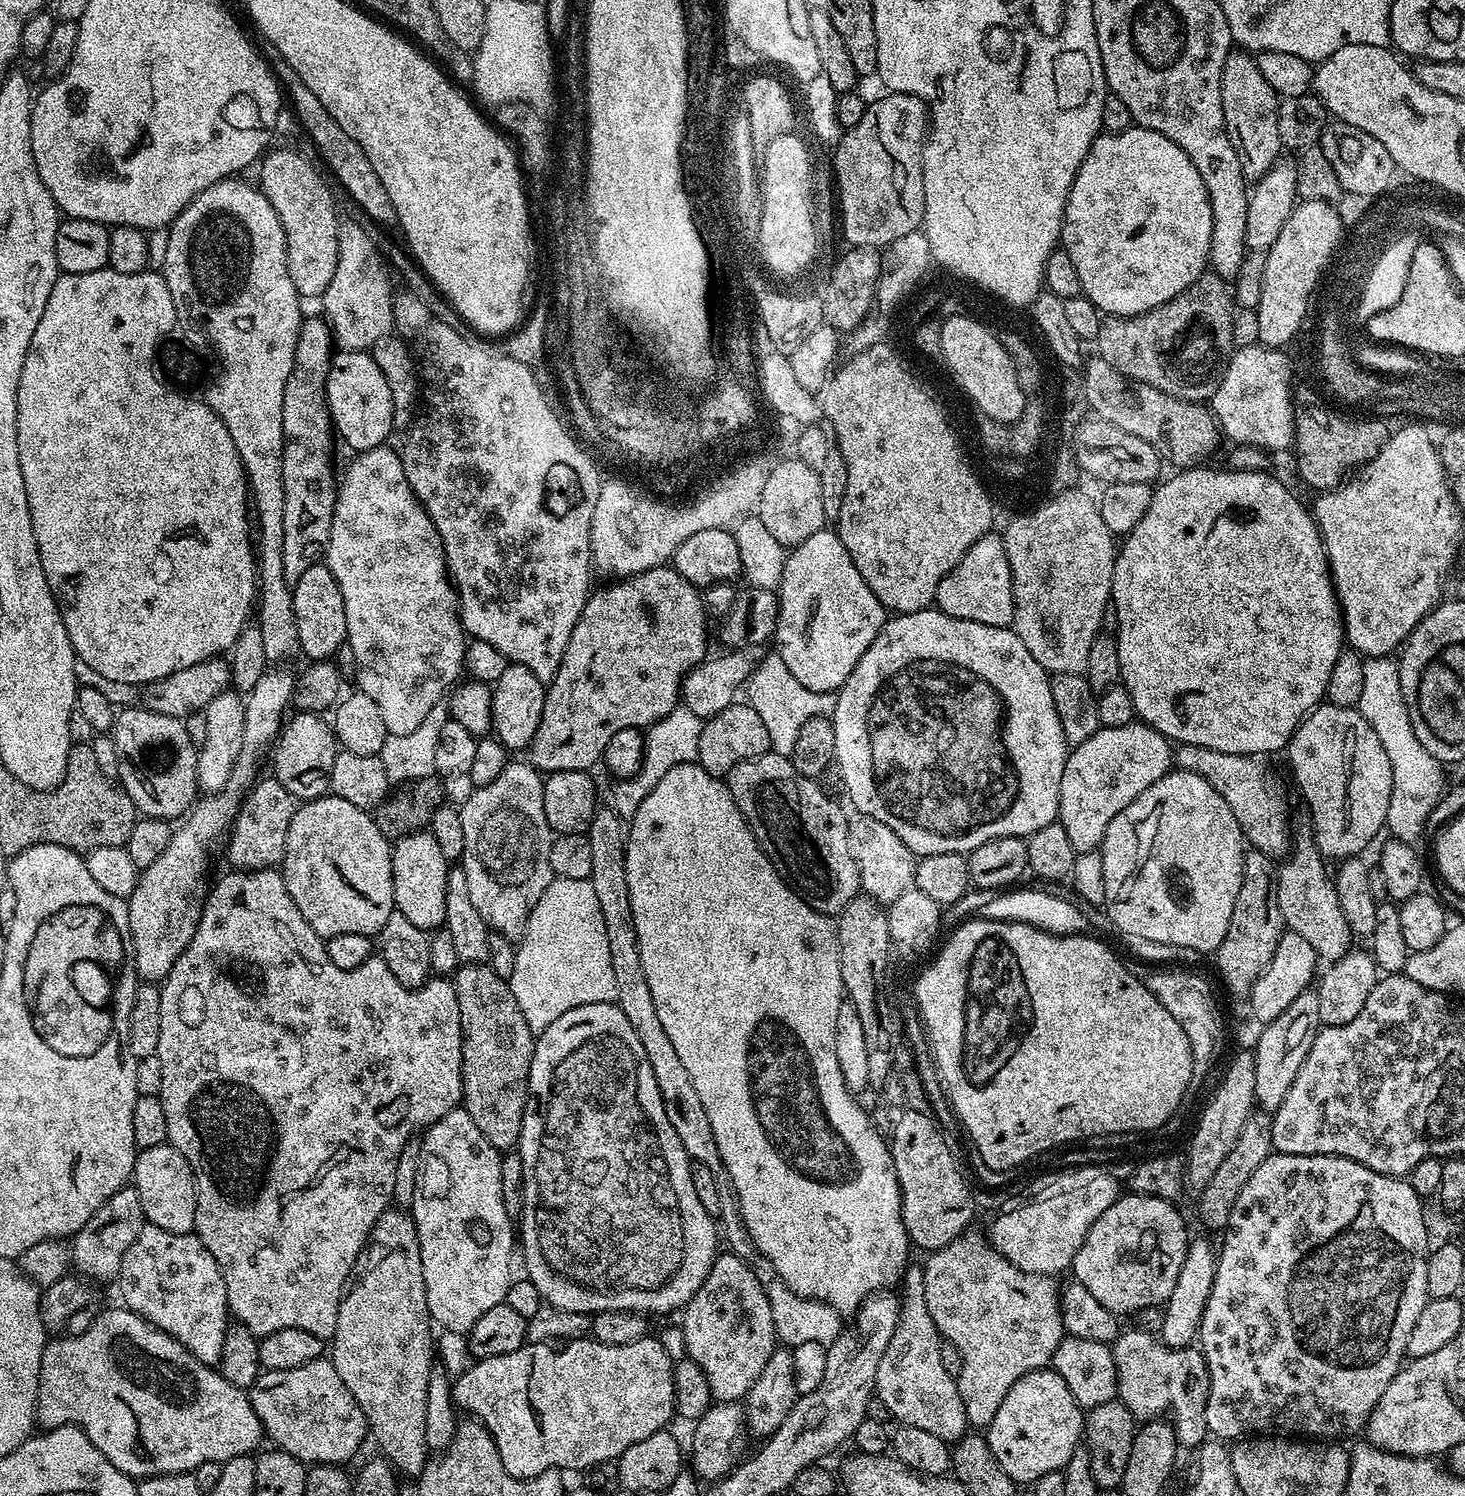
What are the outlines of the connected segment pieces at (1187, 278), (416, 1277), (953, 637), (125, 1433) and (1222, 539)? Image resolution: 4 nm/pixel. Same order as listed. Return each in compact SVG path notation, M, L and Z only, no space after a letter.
M1133 126L1125 132L1097 136L1070 186L1064 207L1060 244L1070 254L1083 295L1101 313L1140 316L1182 294L1209 267L1210 198L1194 162L1170 138L1149 128Z
M385 1210L378 1218L378 1222L374 1222L372 1233L368 1236L368 1242L364 1246L364 1251L360 1253L360 1259L356 1262L354 1275L351 1277L344 1295L340 1297L336 1333L332 1335L330 1341L330 1359L333 1366L338 1370L342 1382L346 1382L346 1390L350 1390L350 1394L354 1394L354 1402L358 1402L358 1406L368 1423L371 1439L376 1439L377 1446L384 1451L381 1452L383 1459L387 1460L397 1473L403 1474L405 1472L408 1478L419 1476L420 1471L426 1467L430 1459L428 1443L424 1439L426 1438L426 1390L428 1389L430 1370L434 1367L434 1332L432 1336L432 1328L434 1329L434 1324L428 1315L426 1286L422 1278L422 1254L418 1246L416 1224L407 1211Z
M935 606L917 612L901 612L885 619L883 630L877 634L874 642L870 642L866 654L858 658L858 666L854 666L850 678L846 678L839 692L835 693L830 709L830 742L836 747L834 764L836 768L840 767L840 780L852 799L852 808L857 813L885 823L917 857L947 852L967 854L982 846L982 842L1007 836L1027 838L1042 830L1042 826L1057 823L1062 770L1066 766L1070 745L1064 741L1062 722L1058 722L1058 710L1054 710L1051 685L1049 673L1044 671L1041 664L1034 662L1034 654L1022 646L1022 638L1018 638L1011 627L999 628L986 626L982 622L959 620Z
M117 1306L117 1308L108 1308L104 1313L93 1315L90 1322L90 1330L77 1336L67 1334L59 1338L49 1339L48 1345L44 1348L42 1362L40 1363L40 1381L38 1382L38 1402L36 1403L36 1424L41 1429L60 1428L63 1424L74 1424L80 1428L122 1470L127 1476L133 1478L147 1478L149 1476L173 1476L179 1472L195 1473L202 1462L218 1462L223 1464L225 1460L235 1456L247 1456L255 1453L261 1447L260 1440L265 1439L264 1427L260 1424L258 1414L254 1414L254 1406L248 1401L248 1392L243 1388L234 1386L226 1382L226 1378L215 1367L198 1362L182 1342L178 1342L170 1334L158 1330L150 1322L132 1312L130 1309Z
M1193 466L1177 471L1168 481L1155 485L1150 510L1142 522L1123 537L1116 553L1112 575L1111 607L1116 608L1114 635L1118 646L1122 687L1133 702L1135 715L1177 745L1193 744L1222 754L1264 758L1267 752L1283 753L1304 717L1325 699L1330 670L1338 662L1346 644L1344 615L1336 600L1336 588L1328 570L1324 540L1316 528L1316 518L1286 485L1263 472L1234 472L1220 468Z

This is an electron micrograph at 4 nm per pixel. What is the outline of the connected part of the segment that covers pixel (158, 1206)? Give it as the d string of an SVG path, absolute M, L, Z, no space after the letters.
M169 1143L139 1149L131 1183L138 1190L138 1198L142 1198L142 1210L147 1223L170 1230L170 1234L186 1236L193 1231L196 1183L186 1158L182 1158L179 1150Z

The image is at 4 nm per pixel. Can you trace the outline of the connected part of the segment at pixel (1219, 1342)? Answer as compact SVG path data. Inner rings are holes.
M1273 1151L1265 1158L1247 1179L1230 1211L1228 1225L1222 1232L1224 1245L1218 1248L1214 1286L1198 1329L1198 1347L1204 1354L1210 1377L1206 1422L1213 1437L1236 1442L1257 1434L1283 1434L1288 1438L1299 1434L1304 1438L1336 1442L1344 1438L1340 1436L1352 1436L1367 1425L1368 1415L1378 1406L1378 1398L1382 1398L1386 1386L1390 1386L1405 1363L1410 1330L1414 1330L1418 1314L1422 1314L1430 1299L1426 1290L1430 1229L1424 1204L1407 1179L1375 1172L1345 1156L1303 1156Z

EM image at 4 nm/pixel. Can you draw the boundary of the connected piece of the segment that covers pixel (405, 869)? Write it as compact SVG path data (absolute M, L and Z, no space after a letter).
M430 830L409 833L392 844L392 903L414 926L431 933L446 918L446 878L450 861L442 854Z

